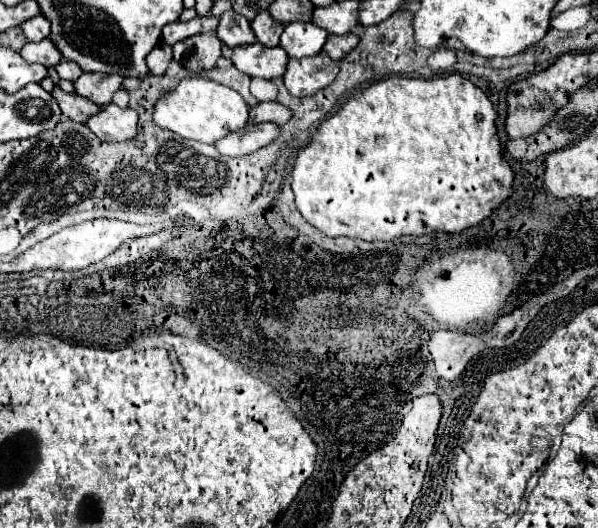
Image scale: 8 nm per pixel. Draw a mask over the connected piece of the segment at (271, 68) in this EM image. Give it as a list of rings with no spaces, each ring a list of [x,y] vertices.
[[[256,41],[252,45],[234,47],[230,61],[238,71],[250,77],[274,79],[284,75],[288,55],[282,51],[282,47],[262,47],[262,43]]]

